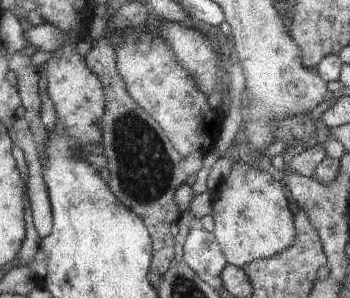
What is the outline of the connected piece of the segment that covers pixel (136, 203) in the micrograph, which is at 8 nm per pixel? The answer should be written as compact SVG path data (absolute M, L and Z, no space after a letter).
M107 36L91 48L85 59L87 68L99 79L105 93L100 125L103 155L107 158L107 170L111 172L108 187L120 203L130 208L145 223L153 249L149 271L163 276L174 260L174 234L170 228L182 216L173 199L174 192L185 184L191 174L195 176L201 170L204 153L195 151L192 156L183 158L159 123L131 98L116 67L115 41L109 40Z

